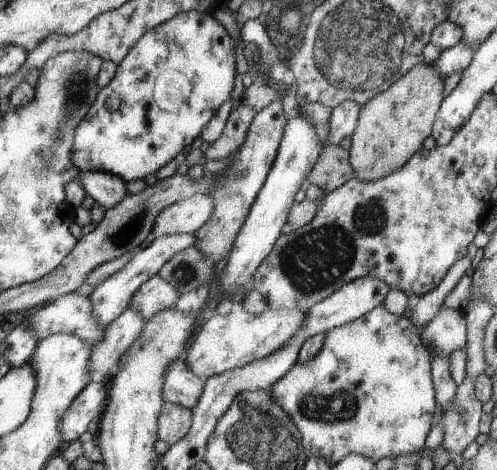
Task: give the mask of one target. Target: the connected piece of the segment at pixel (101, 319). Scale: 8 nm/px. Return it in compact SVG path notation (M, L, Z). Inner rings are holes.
M182 233L179 235L164 235L156 237L150 246L138 249L135 255L130 259L130 262L120 269L118 272L111 274L103 283L94 287L94 290L89 295L92 303L93 313L98 321L98 324L107 327L112 321L116 320L129 308L130 301L136 294L144 282L148 281L154 275L160 273L159 268L171 259L176 253L179 253L185 248L192 247L195 243L194 235Z

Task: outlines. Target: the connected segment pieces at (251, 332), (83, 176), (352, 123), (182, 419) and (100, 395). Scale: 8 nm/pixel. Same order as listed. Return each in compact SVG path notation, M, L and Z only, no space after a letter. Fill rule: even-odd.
M236 306L227 315L215 315L202 324L196 332L192 343L186 350L183 361L185 366L202 380L234 370L281 349L305 324L307 311L300 309L266 309L260 314L250 314L242 307Z
M81 171L78 182L96 204L106 210L116 206L126 196L127 182L119 176L102 171Z
M344 101L331 109L329 118L330 134L323 142L326 145L338 145L342 139L354 134L361 105L354 101Z
M165 403L160 414L159 438L169 445L176 444L182 437L188 436L192 420L193 411L177 404Z
M108 383L90 384L81 390L61 418L61 439L68 444L78 441L78 437L88 430L92 420L98 420L108 404Z

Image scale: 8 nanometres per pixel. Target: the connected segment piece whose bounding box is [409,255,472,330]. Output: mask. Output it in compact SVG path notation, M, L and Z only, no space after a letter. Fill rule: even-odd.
M466 255L454 264L453 268L449 270L448 276L444 278L436 289L412 299L410 320L415 324L418 330L422 330L428 321L431 321L440 312L442 305L444 305L444 298L452 292L452 289L458 280L466 274L466 270L471 267L472 259Z

